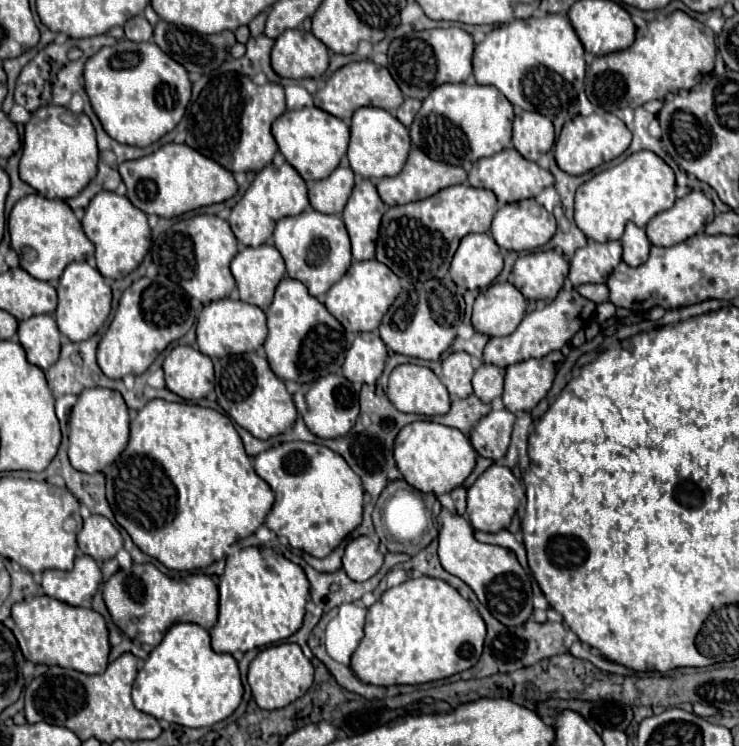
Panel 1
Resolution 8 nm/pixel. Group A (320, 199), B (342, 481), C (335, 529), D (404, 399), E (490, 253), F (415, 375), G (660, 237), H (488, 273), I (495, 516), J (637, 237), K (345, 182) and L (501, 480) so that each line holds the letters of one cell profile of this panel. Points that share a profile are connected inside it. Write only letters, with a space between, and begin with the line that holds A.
A K
B C
D F
E H
G
I L
J

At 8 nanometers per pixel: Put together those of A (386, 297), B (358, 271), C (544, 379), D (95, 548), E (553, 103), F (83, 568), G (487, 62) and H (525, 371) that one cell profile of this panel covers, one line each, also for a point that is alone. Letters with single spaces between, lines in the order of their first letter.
A B
C H
D
E G
F

